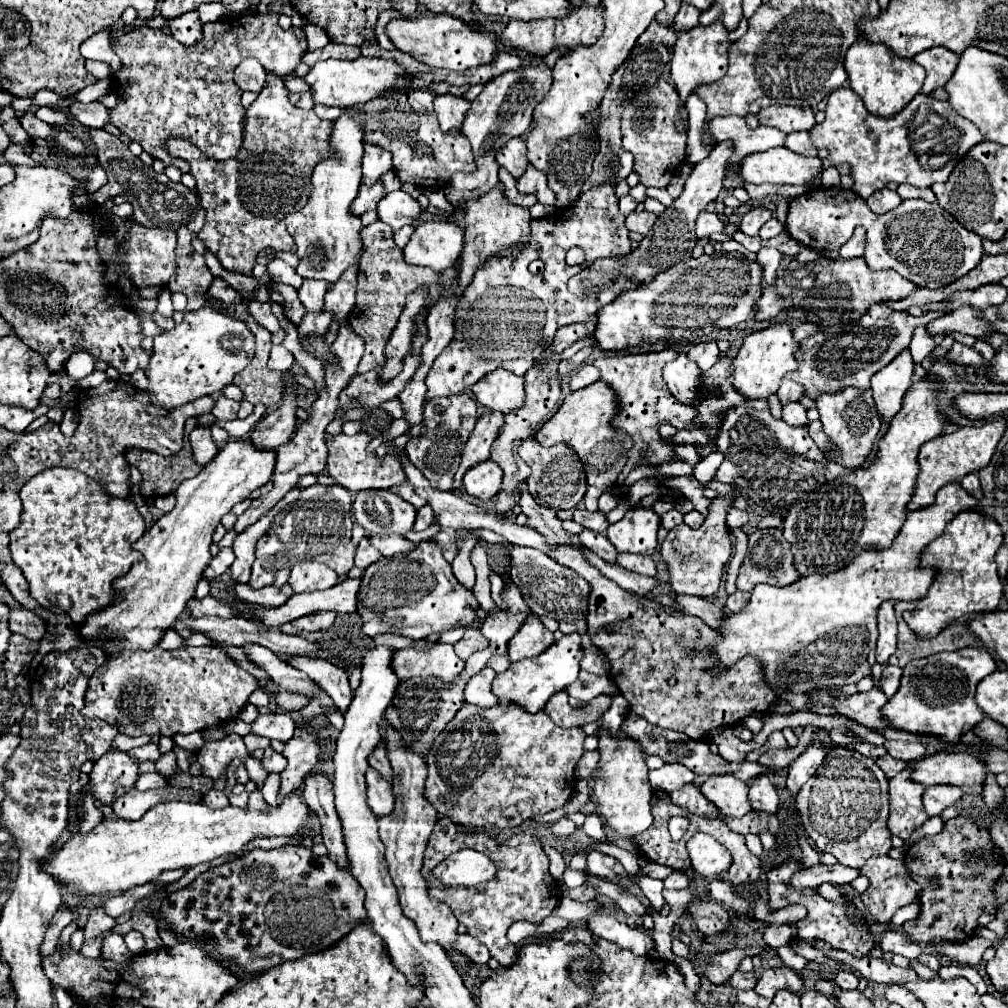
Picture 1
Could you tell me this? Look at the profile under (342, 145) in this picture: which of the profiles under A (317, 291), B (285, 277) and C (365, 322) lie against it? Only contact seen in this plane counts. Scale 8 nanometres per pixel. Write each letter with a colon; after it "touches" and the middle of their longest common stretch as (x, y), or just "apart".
A: touches (318, 279)
B: touches (298, 274)
C: touches (362, 245)

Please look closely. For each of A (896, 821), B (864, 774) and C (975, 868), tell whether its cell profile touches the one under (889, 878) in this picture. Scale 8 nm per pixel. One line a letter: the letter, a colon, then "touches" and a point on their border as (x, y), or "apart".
A: apart
B: touches (872, 856)
C: touches (912, 878)

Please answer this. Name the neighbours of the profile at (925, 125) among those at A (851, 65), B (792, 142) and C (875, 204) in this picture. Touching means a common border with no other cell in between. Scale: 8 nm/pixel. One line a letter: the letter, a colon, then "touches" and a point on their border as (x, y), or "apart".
A: touches (876, 114)
B: touches (811, 141)
C: touches (874, 192)

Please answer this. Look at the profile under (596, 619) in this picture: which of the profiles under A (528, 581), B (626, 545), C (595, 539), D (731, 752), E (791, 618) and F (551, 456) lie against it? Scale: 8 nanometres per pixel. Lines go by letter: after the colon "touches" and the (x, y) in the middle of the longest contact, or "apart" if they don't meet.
A: touches (579, 576)
B: apart
C: touches (581, 541)
D: touches (717, 729)
E: touches (763, 670)
F: touches (535, 499)

